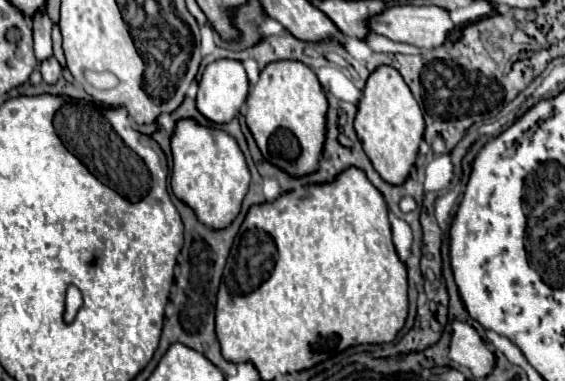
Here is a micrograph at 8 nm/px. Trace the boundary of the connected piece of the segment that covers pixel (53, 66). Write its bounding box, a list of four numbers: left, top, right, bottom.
[39,58,61,84]

